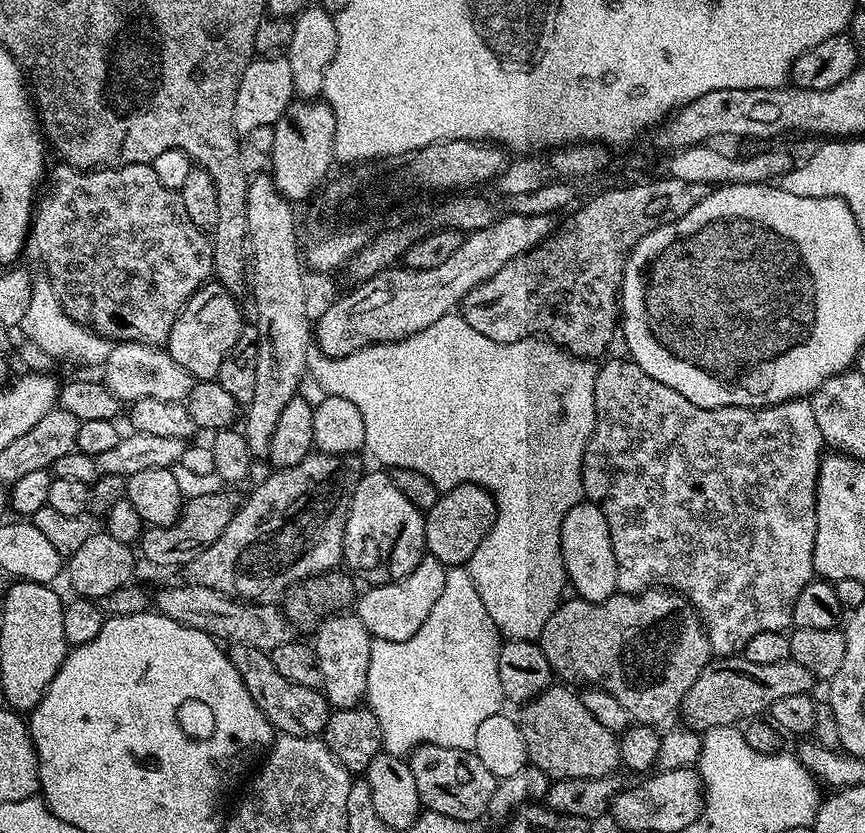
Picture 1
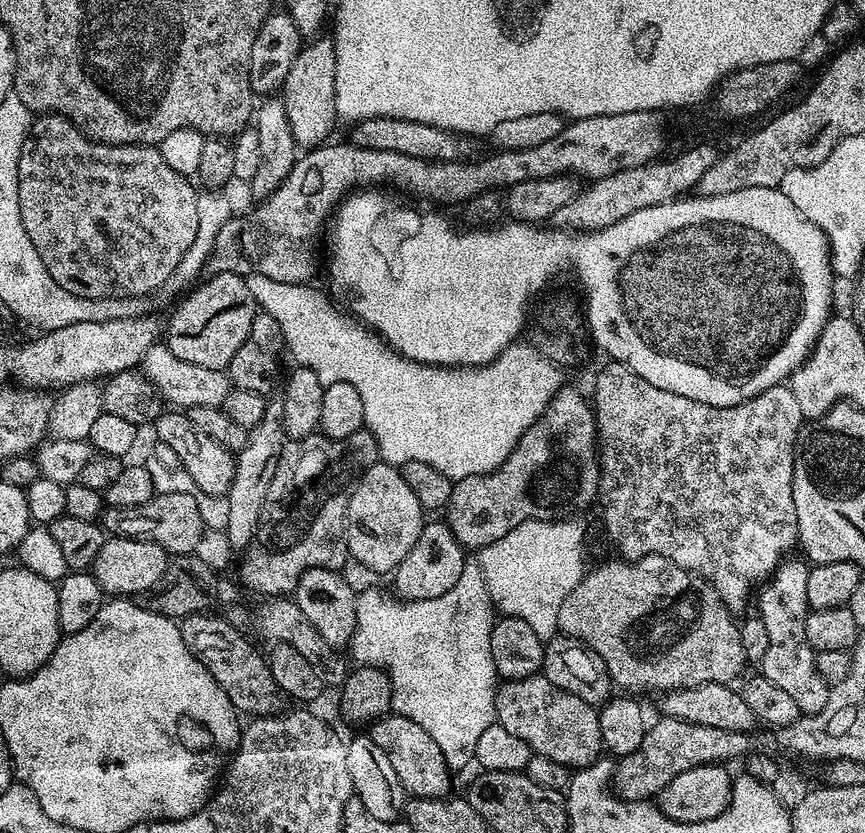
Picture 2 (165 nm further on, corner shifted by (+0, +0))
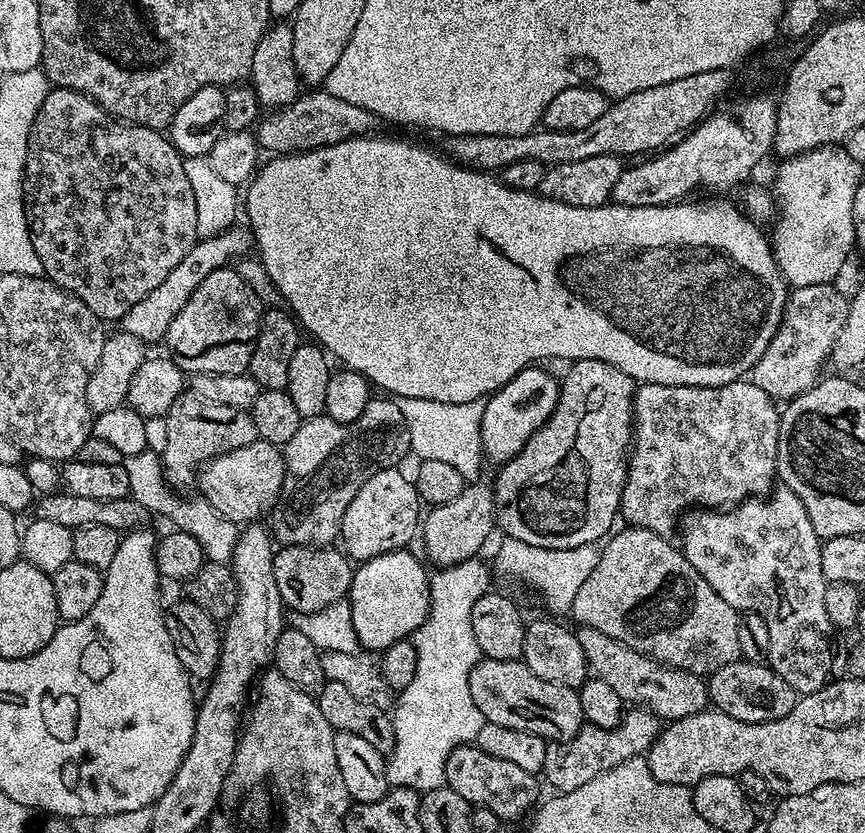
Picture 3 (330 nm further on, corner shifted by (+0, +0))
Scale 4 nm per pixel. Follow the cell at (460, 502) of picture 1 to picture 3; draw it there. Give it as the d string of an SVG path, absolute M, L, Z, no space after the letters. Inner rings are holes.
M578 360L569 368L572 369L562 376L554 414L550 414L548 421L530 437L526 446L522 446L519 454L503 461L501 468L504 469L494 479L499 531L501 528L509 540L530 542L530 546L550 550L596 544L613 531L612 523L620 516L634 431L632 403L636 397L637 381L622 374L618 366L610 366L610 362Z

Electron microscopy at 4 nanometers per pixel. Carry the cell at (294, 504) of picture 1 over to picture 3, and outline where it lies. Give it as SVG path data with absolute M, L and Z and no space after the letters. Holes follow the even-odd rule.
M374 398L362 410L362 418L339 424L328 416L307 417L298 426L294 438L283 445L284 491L270 513L270 532L281 545L308 544L322 548L337 543L346 506L362 490L366 478L378 470L403 465L412 443L406 418L392 398ZM393 400L393 401L392 401ZM280 540L281 541L280 541Z

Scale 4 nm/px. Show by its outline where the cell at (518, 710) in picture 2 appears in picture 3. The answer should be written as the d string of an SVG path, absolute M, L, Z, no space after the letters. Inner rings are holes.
M480 659L470 674L470 694L487 723L510 726L510 730L526 730L526 734L538 734L538 738L549 742L574 738L586 723L579 691L538 678L538 674L525 666L523 659Z

